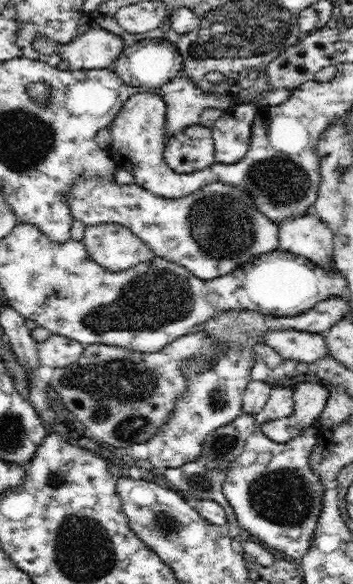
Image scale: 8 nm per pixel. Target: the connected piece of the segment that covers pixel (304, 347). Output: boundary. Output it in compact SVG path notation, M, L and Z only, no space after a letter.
M269 330L263 343L271 347L284 359L300 360L306 364L328 356L329 350L321 334L300 330Z

